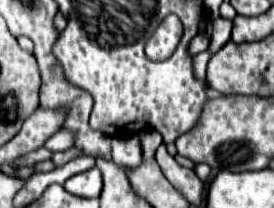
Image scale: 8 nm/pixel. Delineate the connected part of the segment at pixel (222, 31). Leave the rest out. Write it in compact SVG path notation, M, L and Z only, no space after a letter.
M217 19L213 21L213 33L211 33L211 45L209 53L215 53L221 45L225 45L231 37L231 21L229 19Z

